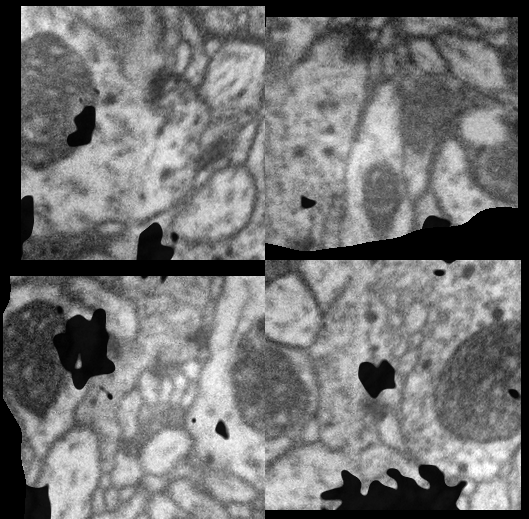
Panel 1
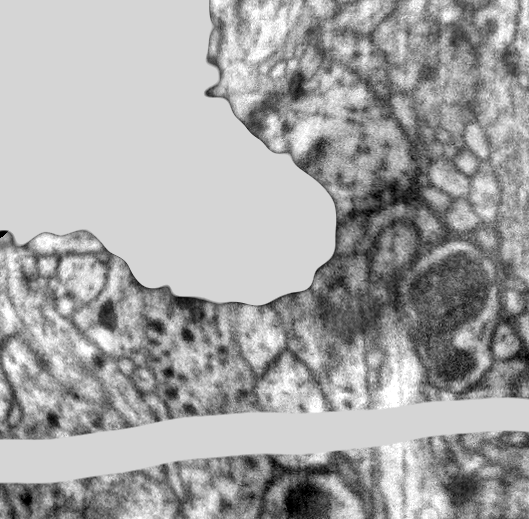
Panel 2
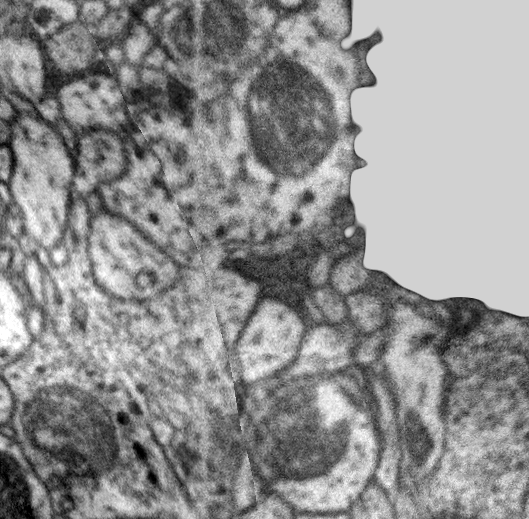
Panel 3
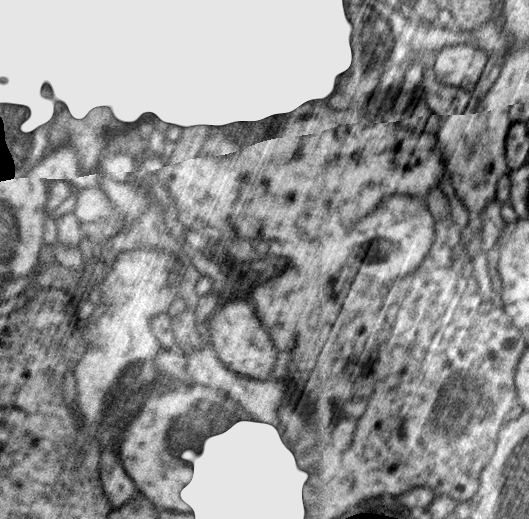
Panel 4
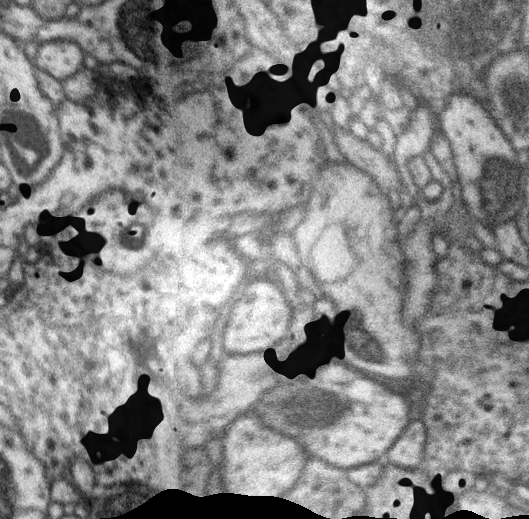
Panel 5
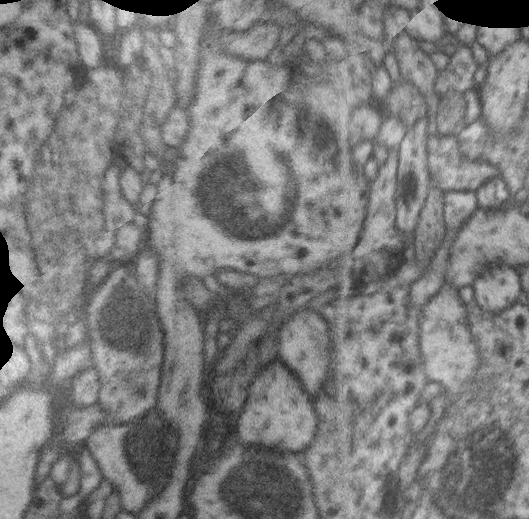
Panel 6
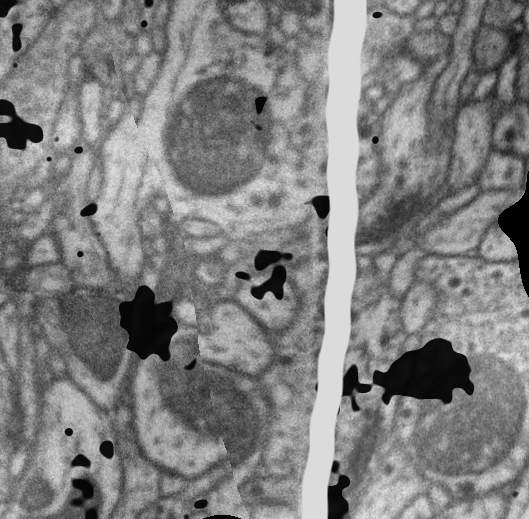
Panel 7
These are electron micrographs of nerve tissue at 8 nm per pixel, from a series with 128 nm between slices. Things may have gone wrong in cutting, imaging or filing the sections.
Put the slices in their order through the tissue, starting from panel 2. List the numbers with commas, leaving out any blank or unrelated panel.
2, 6, 7, 1, 3, 4, 5

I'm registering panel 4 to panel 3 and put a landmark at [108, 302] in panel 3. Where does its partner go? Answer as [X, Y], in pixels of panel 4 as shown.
[418, 268]

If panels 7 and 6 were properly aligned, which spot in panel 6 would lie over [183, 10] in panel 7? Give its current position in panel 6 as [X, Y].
[196, 61]

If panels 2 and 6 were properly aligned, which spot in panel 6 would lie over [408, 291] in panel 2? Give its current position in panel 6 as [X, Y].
[172, 313]

